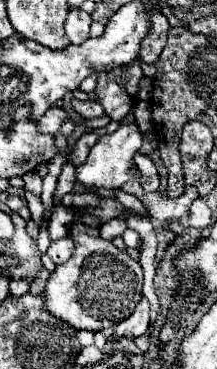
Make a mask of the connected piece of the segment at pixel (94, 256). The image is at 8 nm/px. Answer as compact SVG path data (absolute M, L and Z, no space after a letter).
M75 223L69 233L75 239L75 251L69 261L55 267L45 285L43 307L59 321L81 331L101 331L127 319L139 299L143 289L143 271L137 261L133 261L127 251L117 249L111 241L99 237L99 227L87 227Z

